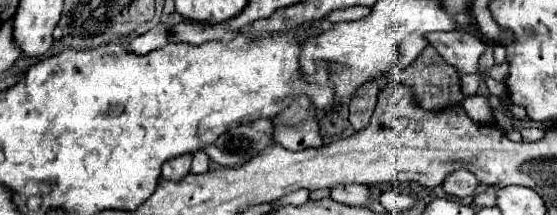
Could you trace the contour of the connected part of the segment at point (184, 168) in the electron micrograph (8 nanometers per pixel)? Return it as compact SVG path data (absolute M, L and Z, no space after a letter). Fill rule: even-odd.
M180 156L180 158L168 160L162 166L162 178L172 180L172 182L180 182L182 178L186 178L190 174L190 162L192 162L192 156Z

